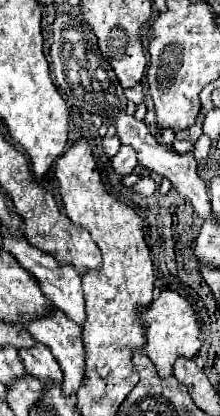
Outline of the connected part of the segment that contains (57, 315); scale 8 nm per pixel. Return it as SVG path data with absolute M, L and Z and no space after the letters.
M53 310L51 316L29 322L25 328L37 342L51 348L65 374L63 394L75 394L85 380L85 346L81 326L71 322L61 310Z

